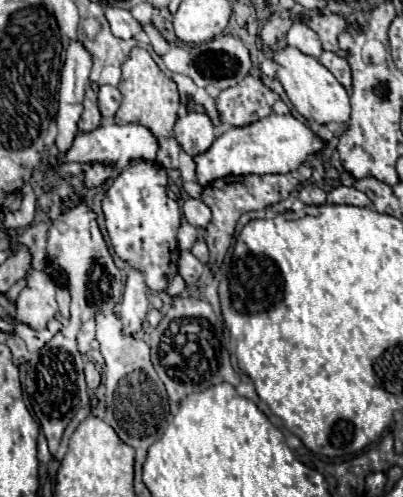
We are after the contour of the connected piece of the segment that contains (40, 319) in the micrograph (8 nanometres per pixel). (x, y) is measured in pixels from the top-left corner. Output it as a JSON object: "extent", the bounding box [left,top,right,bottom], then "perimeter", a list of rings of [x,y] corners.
{"extent":[16,271,58,329],"perimeter":[[[28,271],[28,285],[16,299],[16,319],[32,329],[44,329],[58,311],[54,291],[56,285],[44,271]]]}

